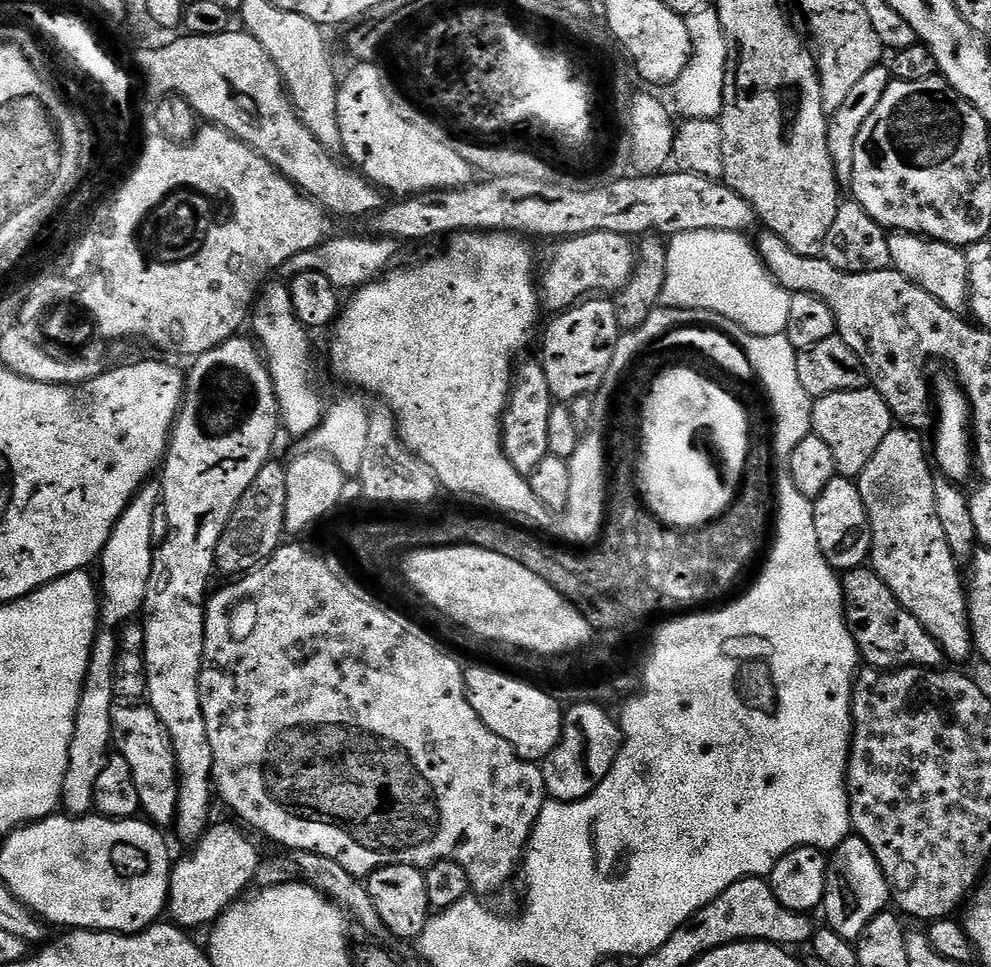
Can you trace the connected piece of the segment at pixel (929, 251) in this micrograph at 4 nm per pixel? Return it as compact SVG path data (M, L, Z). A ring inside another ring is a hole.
M903 234L889 235L888 245L890 246L892 267L901 272L911 284L926 290L926 294L930 294L930 298L938 298L938 302L942 306L946 306L946 310L961 314L969 311L969 282L965 249L955 248L937 240L926 240L923 236L906 236Z

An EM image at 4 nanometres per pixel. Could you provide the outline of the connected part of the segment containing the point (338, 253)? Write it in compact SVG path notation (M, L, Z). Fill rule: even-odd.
M340 236L337 240L325 239L318 248L311 248L305 252L294 254L294 258L286 258L278 270L281 281L290 282L298 274L317 272L326 274L337 290L354 290L362 284L369 284L378 280L385 272L393 267L392 259L396 256L397 241L391 238L371 238L363 240L360 236Z

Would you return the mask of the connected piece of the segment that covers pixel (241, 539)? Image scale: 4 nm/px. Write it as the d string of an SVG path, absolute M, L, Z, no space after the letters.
M279 459L267 460L258 470L254 482L246 486L242 498L234 506L234 514L226 522L226 530L222 530L222 538L218 538L216 547L215 571L224 578L239 578L260 567L280 548L286 536L286 474L287 467L278 462Z

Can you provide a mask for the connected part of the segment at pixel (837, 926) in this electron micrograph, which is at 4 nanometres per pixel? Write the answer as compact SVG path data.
M850 834L834 849L828 861L826 894L822 905L822 912L828 915L827 927L842 934L842 938L855 942L868 923L885 911L889 900L888 880L882 874L882 866L878 866L878 858L874 858L874 850L866 846L863 838Z

